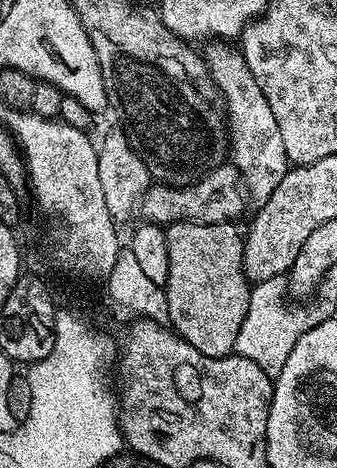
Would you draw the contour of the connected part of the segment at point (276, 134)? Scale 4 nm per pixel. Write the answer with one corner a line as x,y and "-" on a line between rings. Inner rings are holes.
232,46
220,47
224,48
212,48
206,52
206,63
224,98
230,163
240,171
247,199
259,206
268,201
270,194
274,194
278,182
282,182
289,170
290,161
282,142
282,130
278,130
278,122
274,122
270,104
266,102
262,90
258,90
258,84
254,82
254,76
246,66
243,51
236,49
235,52

